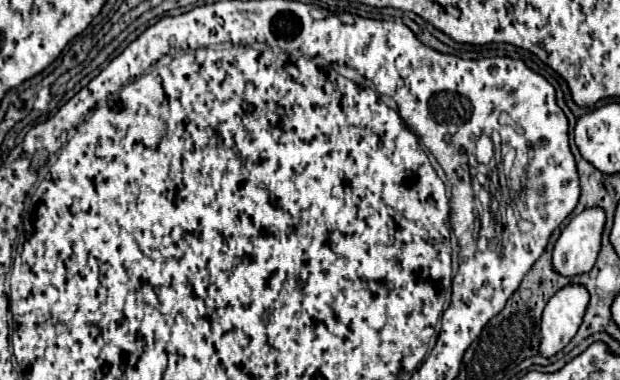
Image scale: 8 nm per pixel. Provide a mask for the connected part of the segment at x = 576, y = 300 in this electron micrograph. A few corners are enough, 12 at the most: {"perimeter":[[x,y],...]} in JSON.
{"perimeter":[[573,283],[549,299],[539,353],[553,357],[581,325],[587,289]]}

